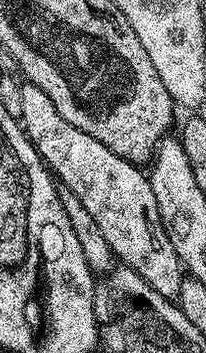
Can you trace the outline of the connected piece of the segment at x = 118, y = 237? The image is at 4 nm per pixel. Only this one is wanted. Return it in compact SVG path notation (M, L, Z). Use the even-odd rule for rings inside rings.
M29 84L22 86L20 112L22 113L20 125L30 137L30 143L34 145L36 152L46 163L47 170L52 172L53 177L61 185L76 192L80 204L88 208L104 240L108 240L108 248L112 248L115 259L121 265L136 271L149 286L156 288L156 292L160 292L160 296L171 300L177 299L184 277L184 263L176 256L176 248L172 248L172 240L168 240L168 232L160 220L160 208L156 208L156 196L152 196L149 177L143 171L141 174L138 171L141 169L135 163L116 156L116 152L108 152L108 148L104 148L100 140L92 140L88 132L80 132L80 128L68 124L68 120L64 120L64 116L56 112L52 100L48 100L47 94L40 92L40 88Z

